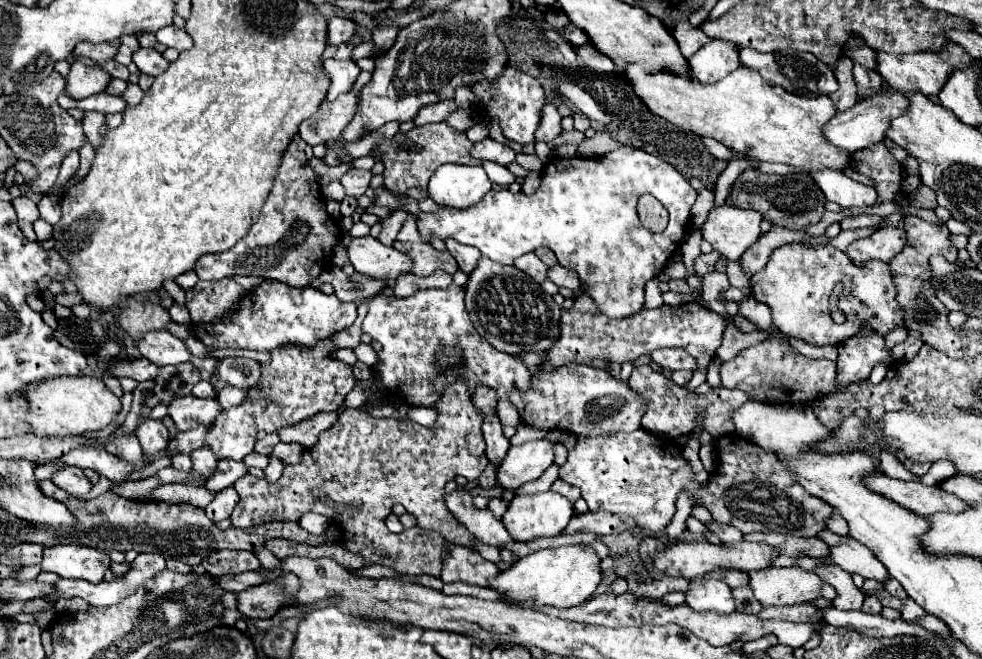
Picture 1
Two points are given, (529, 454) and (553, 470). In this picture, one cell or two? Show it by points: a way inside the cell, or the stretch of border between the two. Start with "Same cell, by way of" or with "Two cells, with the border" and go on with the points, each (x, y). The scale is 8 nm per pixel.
Two cells, with the border (512, 493), (522, 485), (539, 479), (544, 474), (544, 472), (554, 463)

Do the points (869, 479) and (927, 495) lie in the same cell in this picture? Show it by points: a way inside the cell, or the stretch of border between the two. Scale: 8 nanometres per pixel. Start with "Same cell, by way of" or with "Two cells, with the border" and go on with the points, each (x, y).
Same cell, by way of (912, 487)

